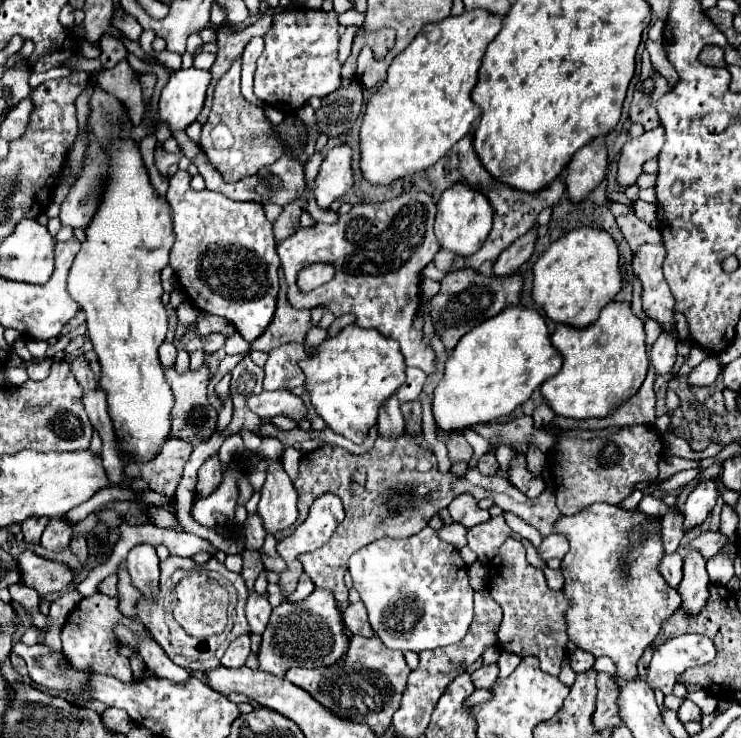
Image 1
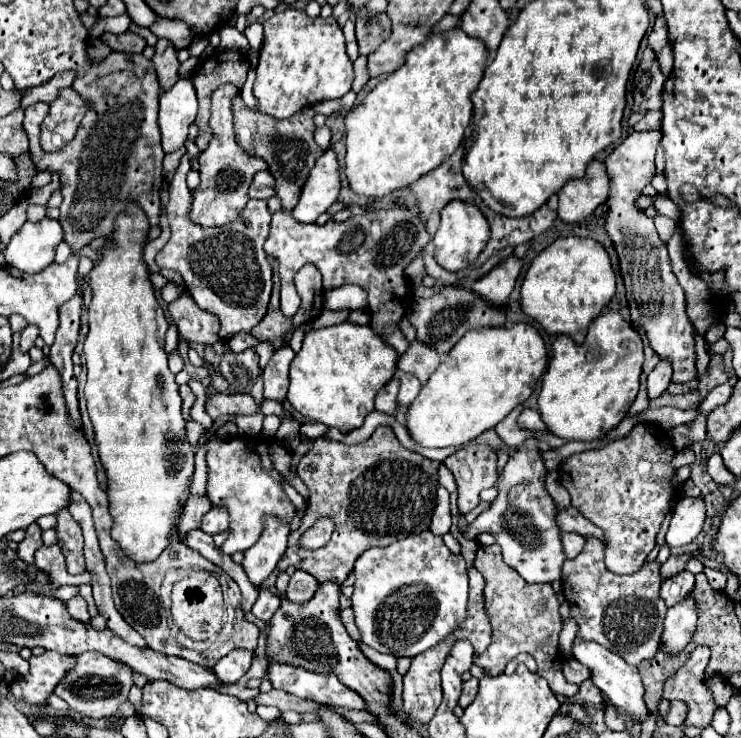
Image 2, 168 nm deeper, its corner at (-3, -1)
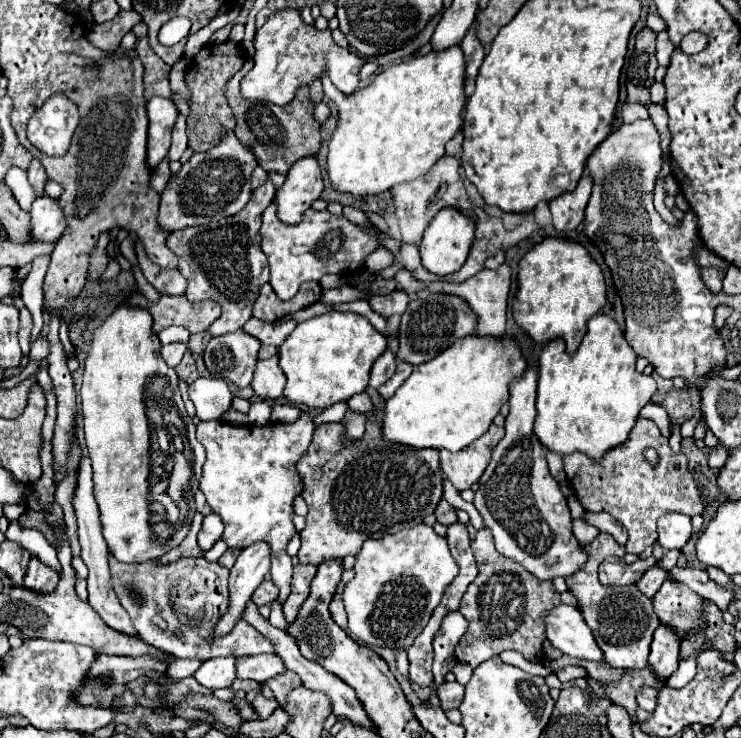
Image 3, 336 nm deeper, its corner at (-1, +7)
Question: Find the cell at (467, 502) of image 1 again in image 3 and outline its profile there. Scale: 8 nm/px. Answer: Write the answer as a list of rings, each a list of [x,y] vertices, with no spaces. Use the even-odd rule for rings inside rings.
[[[491,424],[481,438],[477,438],[461,452],[441,450],[441,470],[459,492],[471,488],[471,484],[475,484],[481,478],[489,464],[493,448],[503,438],[503,432],[505,432],[503,426]]]

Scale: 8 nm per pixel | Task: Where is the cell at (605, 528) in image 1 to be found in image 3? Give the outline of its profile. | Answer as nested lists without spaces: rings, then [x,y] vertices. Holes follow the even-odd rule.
[[[601,532],[591,544],[587,544],[589,560],[585,568],[567,578],[569,592],[579,600],[579,610],[593,632],[593,638],[601,652],[605,654],[605,662],[613,668],[645,668],[649,656],[649,644],[653,632],[657,630],[659,622],[653,612],[653,602],[643,596],[637,586],[621,586],[621,588],[607,588],[597,578],[599,564],[613,554],[625,554],[625,547],[620,546],[612,536]]]

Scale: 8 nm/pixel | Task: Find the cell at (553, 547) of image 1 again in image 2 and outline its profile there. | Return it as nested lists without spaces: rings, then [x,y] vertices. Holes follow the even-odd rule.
[[[561,534],[561,540],[563,540],[565,556],[567,556],[569,560],[575,558],[575,556],[581,552],[583,544],[585,544],[585,538],[579,536],[579,534]]]

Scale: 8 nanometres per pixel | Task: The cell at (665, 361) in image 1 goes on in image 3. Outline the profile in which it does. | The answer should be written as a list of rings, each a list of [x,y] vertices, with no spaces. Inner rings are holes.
[[[605,314],[589,320],[587,334],[573,356],[565,352],[561,338],[545,344],[539,356],[537,418],[533,426],[537,440],[561,456],[581,452],[591,460],[601,460],[605,452],[621,446],[633,430],[641,408],[657,390],[653,376],[637,372],[636,359],[619,324]]]

